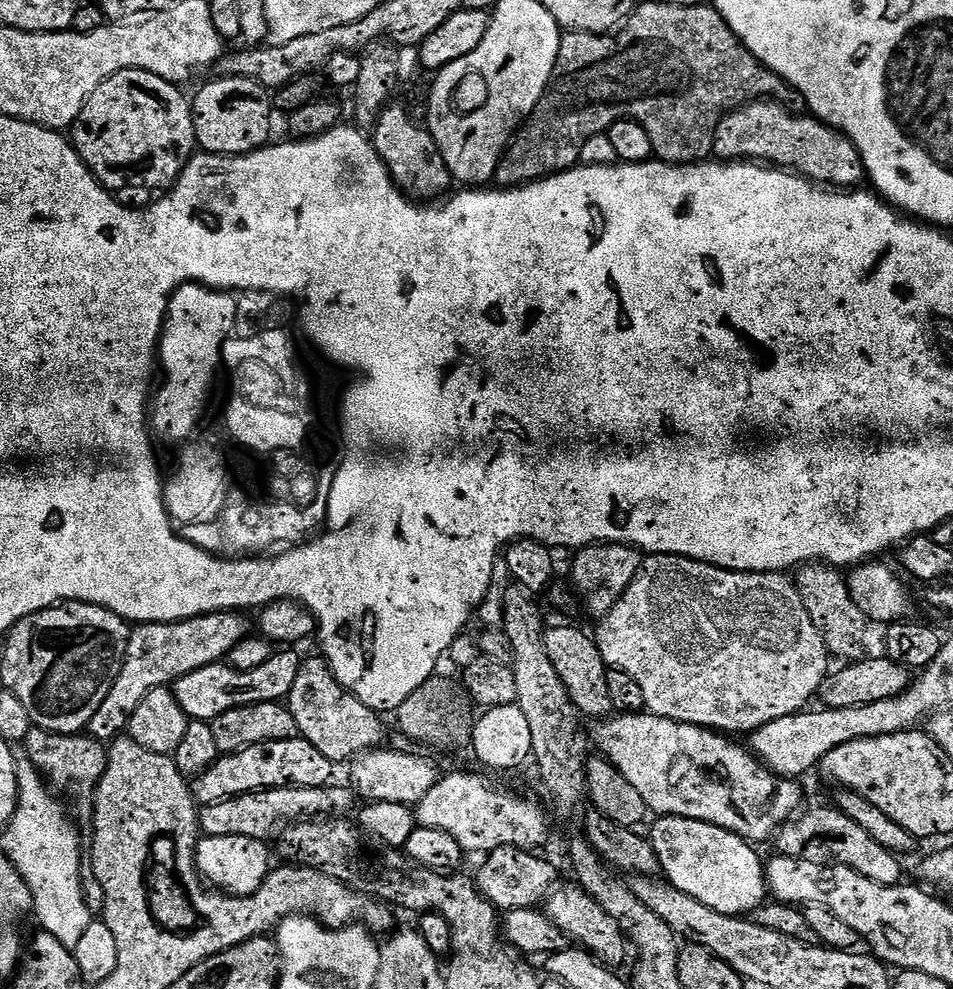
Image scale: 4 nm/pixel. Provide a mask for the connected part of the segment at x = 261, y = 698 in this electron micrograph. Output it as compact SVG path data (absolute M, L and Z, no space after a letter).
M296 650L273 651L262 666L255 670L239 672L223 663L211 664L202 670L192 672L184 679L175 681L174 688L178 702L189 720L206 720L211 722L218 718L218 714L226 714L226 710L234 710L238 706L247 704L261 704L262 702L280 702L290 694L290 686L298 676L301 653Z

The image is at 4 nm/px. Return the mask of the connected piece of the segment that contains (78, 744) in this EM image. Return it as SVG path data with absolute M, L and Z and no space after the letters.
M35 726L26 734L22 741L22 749L27 763L31 764L45 781L57 793L80 792L83 788L95 789L96 783L108 765L108 750L101 741L92 739L87 734L63 736L57 732L47 732Z

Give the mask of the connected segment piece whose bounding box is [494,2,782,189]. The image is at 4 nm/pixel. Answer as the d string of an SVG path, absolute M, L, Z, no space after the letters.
M666 2L660 4L637 3L636 9L632 11L632 16L625 22L623 28L606 36L595 36L585 32L565 31L560 37L560 49L556 65L552 71L552 77L548 83L548 89L542 94L538 106L520 126L519 132L512 138L512 143L504 151L504 157L496 167L495 183L501 189L519 188L521 184L532 184L535 180L544 180L547 176L557 176L560 172L567 172L568 169L577 167L580 164L580 155L582 146L595 136L603 136L607 133L610 126L619 120L633 120L650 134L650 146L652 147L653 157L657 161L666 164L698 164L707 161L712 156L712 147L714 146L714 134L718 130L718 122L728 112L735 108L740 108L753 100L767 97L776 87L781 87L782 81L779 76L768 71L768 67L741 42L739 38L728 28L728 24L721 19L719 12L712 6L670 6Z

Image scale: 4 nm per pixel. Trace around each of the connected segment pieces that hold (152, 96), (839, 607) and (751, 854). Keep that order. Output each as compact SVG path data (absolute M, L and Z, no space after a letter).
M122 70L106 78L106 82L102 82L102 86L90 94L82 106L82 114L78 114L71 126L70 139L82 162L92 171L99 184L116 194L120 194L123 188L167 190L175 184L198 148L192 106L189 97L184 97L180 92L183 91L177 85L146 70Z
M823 562L801 564L795 569L794 583L798 598L802 598L802 606L806 606L806 614L810 614L810 622L814 622L814 626L822 634L829 653L833 657L841 656L841 661L844 662L861 659L860 647L864 644L866 618L850 598L845 573Z
M662 816L650 831L652 849L660 860L660 872L668 883L678 890L690 894L690 898L698 898L702 906L710 906L710 910L718 910L718 914L747 917L766 900L766 864L755 852L749 841L743 840L730 830L722 830L713 824L687 820L681 816Z

